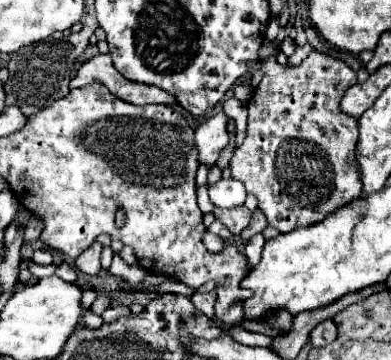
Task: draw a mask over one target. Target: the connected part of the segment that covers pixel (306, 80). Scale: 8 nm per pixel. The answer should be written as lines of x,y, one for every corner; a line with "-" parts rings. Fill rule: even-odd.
268,39
266,43
272,47
272,55
260,59
264,77
252,99
246,103
248,129
242,145
230,159
230,171
234,179
244,183
248,193
256,195
258,207
264,211
268,225
280,229
280,233
288,233
322,221
328,213
344,207
362,193
362,175
356,161
358,119
340,109
344,91
356,83
356,71
352,71
344,61
316,49
312,49
300,65
280,65
276,61
276,39

